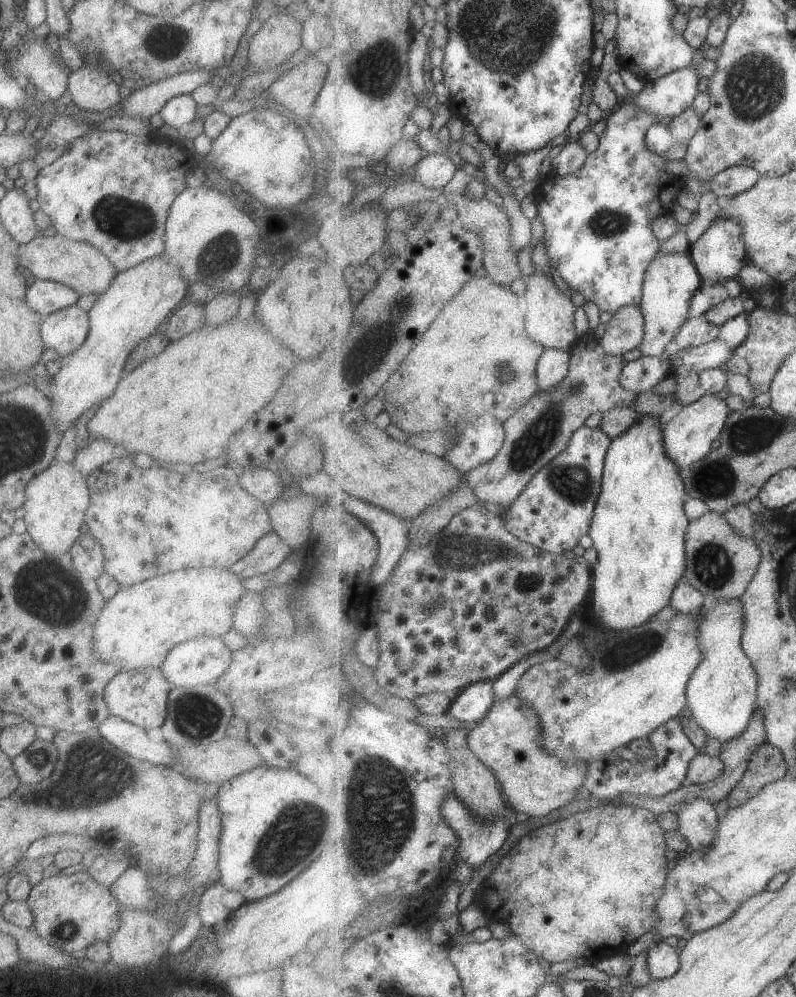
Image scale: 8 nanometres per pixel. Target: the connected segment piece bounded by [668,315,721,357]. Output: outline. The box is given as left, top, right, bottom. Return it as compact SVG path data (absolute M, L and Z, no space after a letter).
M703 315L689 319L680 333L668 346L668 357L675 356L687 348L697 348L720 337L721 327L711 324Z

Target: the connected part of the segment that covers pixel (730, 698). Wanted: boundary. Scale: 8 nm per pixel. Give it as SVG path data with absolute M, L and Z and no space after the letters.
M741 599L719 600L714 605L704 606L701 622L701 648L705 652L705 660L696 669L688 684L688 708L692 718L707 736L722 744L731 742L737 736L743 736L749 728L757 708L757 670L752 660L748 658L742 646L742 637L745 631L745 610Z

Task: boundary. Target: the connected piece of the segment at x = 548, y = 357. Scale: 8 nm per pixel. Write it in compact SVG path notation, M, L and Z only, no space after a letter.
M546 350L538 363L538 392L553 390L569 376L570 356L565 350Z

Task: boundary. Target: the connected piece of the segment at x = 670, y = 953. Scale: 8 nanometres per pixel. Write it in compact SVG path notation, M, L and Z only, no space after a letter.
M660 942L647 949L646 965L654 979L664 980L681 969L680 954L671 944Z

